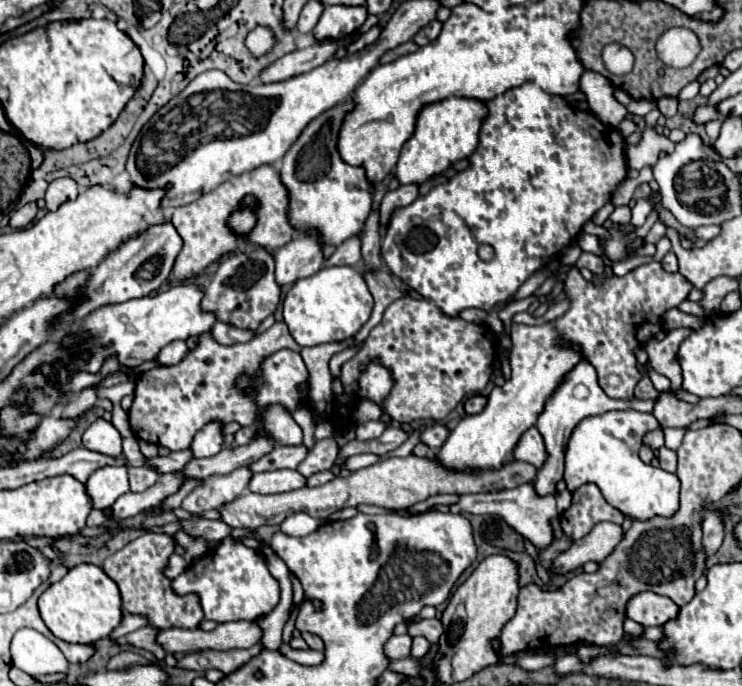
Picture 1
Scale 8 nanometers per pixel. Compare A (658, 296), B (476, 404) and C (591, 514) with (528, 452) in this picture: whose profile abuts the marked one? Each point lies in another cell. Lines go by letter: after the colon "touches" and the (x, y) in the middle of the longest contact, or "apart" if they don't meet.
A: touches (519, 438)
B: apart
C: apart

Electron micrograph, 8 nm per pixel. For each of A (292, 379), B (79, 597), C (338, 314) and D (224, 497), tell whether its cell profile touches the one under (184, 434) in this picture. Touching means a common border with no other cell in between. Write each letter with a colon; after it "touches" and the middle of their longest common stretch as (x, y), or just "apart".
A: touches (261, 373)
B: apart
C: touches (292, 335)
D: apart

